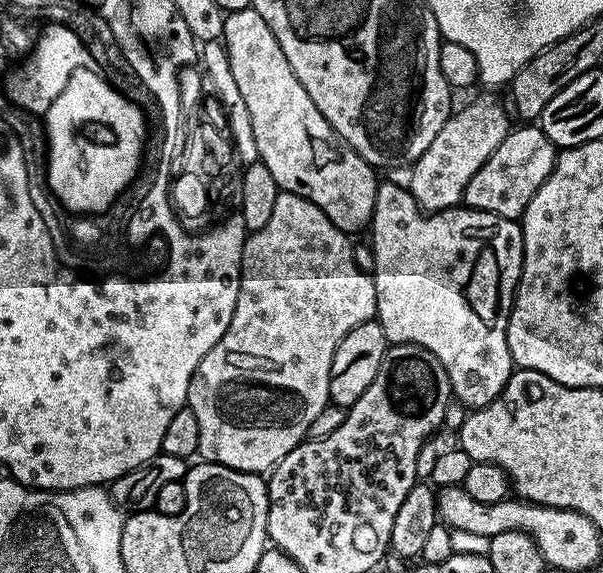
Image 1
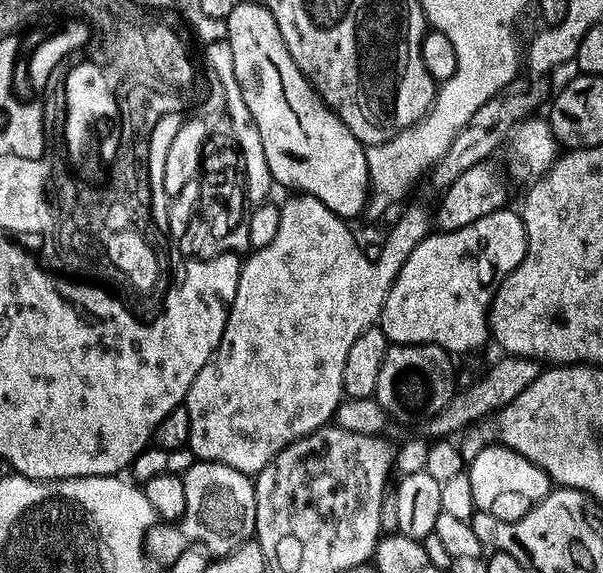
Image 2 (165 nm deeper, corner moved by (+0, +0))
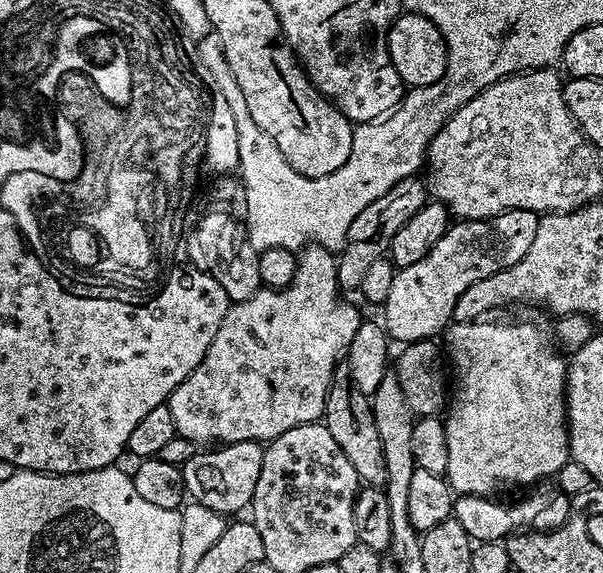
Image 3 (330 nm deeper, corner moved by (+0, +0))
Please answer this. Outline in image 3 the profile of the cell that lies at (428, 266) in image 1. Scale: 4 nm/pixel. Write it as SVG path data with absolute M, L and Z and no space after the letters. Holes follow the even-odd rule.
M510 210L499 212L497 216L489 216L486 220L460 220L453 223L442 238L426 254L414 262L414 266L399 269L394 278L394 286L390 286L390 294L385 298L382 311L382 323L393 341L400 340L401 345L413 344L415 340L436 338L453 323L454 306L458 306L458 298L470 290L470 286L480 284L482 278L490 278L518 262L526 250L530 250L530 242L534 242L534 233L538 230L540 216L530 210Z

